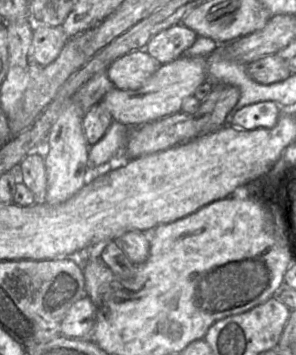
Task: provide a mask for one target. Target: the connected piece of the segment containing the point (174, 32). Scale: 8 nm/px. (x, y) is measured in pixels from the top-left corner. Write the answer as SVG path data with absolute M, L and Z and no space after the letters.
M176 24L152 37L144 50L164 65L181 57L197 37L193 30L183 24Z

